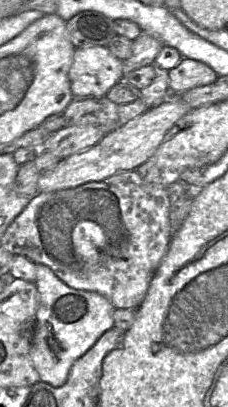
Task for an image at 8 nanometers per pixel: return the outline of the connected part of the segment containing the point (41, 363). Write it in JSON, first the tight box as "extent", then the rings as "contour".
{"extent":[30,264,115,387],"contour":[[[36,264],[35,285],[39,293],[36,325],[33,333],[30,356],[43,382],[60,387],[67,381],[73,364],[82,357],[108,330],[114,327],[115,307],[103,295],[87,290],[75,289],[64,283],[48,266]]]}

